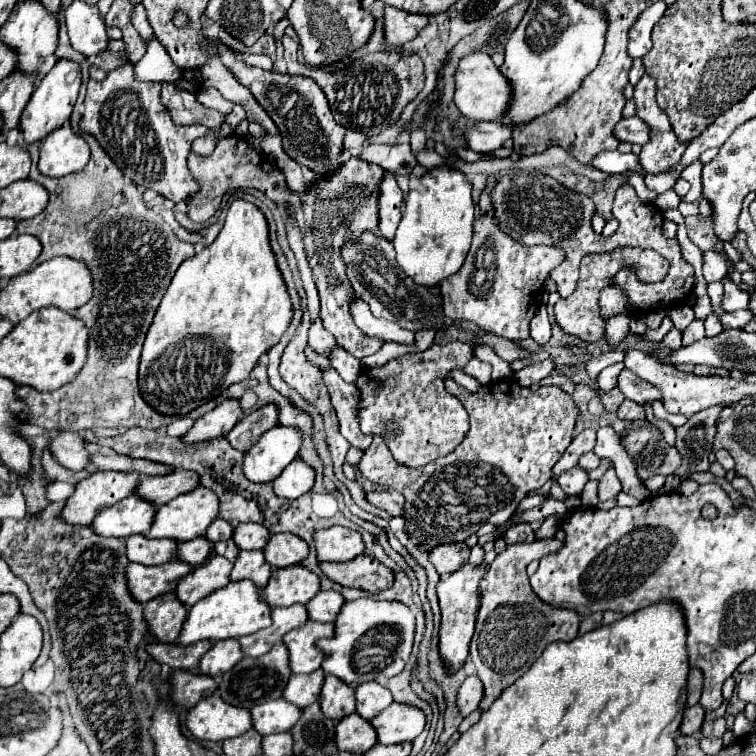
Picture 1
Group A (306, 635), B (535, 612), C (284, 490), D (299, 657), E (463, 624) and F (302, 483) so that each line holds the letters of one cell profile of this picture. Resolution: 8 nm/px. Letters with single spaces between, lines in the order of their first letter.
A D
B
C F
E

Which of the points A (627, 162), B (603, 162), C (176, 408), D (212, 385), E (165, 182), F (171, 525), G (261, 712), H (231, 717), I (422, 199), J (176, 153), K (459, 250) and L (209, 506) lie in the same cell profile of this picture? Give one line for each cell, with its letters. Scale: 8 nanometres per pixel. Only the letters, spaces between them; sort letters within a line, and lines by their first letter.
A B
C D
E J
F L
G
H
I K

